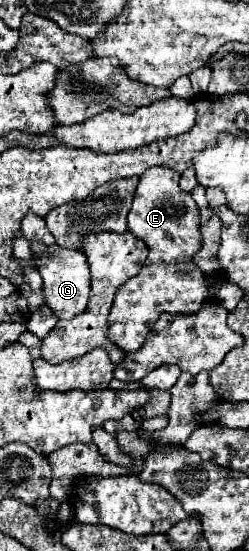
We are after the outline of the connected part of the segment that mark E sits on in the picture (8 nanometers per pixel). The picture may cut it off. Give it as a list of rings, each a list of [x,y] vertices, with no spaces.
[[[168,167],[148,169],[138,183],[134,203],[128,213],[128,231],[142,239],[150,253],[136,277],[126,281],[112,303],[108,317],[108,339],[124,353],[138,351],[162,313],[192,315],[210,299],[204,273],[194,265],[194,255],[202,247],[200,211],[190,193],[178,187],[180,173]]]

